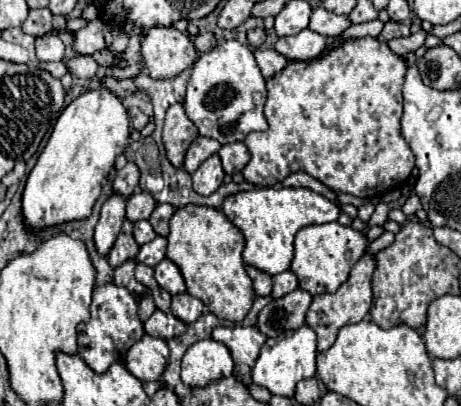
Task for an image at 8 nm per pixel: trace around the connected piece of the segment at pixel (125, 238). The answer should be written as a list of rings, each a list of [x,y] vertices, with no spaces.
[[[124,228],[124,230],[118,234],[118,240],[116,240],[116,244],[112,246],[112,250],[108,252],[106,258],[108,258],[110,266],[116,268],[116,266],[120,266],[120,264],[126,262],[126,260],[134,260],[138,250],[140,250],[140,246],[136,244],[133,232]]]

